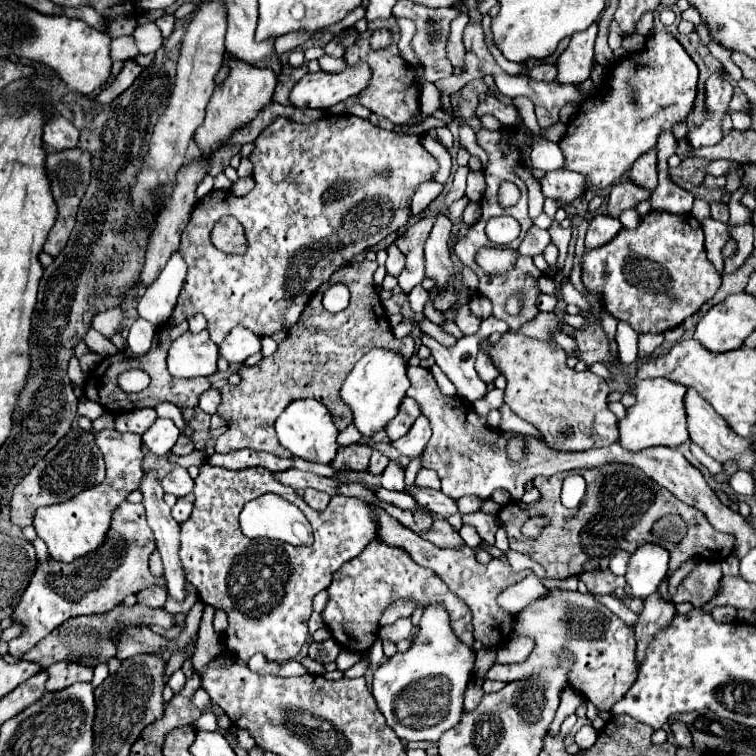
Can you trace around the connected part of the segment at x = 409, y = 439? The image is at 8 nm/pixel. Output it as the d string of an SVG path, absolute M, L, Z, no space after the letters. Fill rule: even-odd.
M419 416L415 420L415 424L411 426L411 430L401 438L391 442L393 448L397 448L401 454L405 454L407 458L417 458L421 456L421 452L425 450L427 442L431 436L431 428L429 428L429 420L425 420L425 416Z

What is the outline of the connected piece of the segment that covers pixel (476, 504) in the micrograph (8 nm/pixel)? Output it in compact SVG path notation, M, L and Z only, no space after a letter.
M464 496L457 500L458 510L461 514L474 513L480 510L483 500L474 496Z

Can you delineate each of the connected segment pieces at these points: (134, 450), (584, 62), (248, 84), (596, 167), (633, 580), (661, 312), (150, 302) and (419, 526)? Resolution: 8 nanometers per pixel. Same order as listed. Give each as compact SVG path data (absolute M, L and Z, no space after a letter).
M93 430L95 444L99 446L107 474L105 480L71 500L39 508L35 512L33 528L37 536L47 544L49 554L57 560L69 562L75 560L77 556L85 556L85 552L93 552L101 540L105 540L105 532L109 528L109 516L113 514L113 508L121 504L127 494L135 488L139 488L141 478L143 478L143 452L141 452L141 436L139 434L121 434L117 430Z
M597 24L583 32L573 34L567 50L557 58L557 82L581 84L589 78L593 66L593 44L597 36Z
M231 60L229 76L225 78L225 82L219 88L215 88L215 92L207 104L207 110L205 110L205 122L195 132L195 142L197 142L199 150L203 154L209 154L209 152L213 152L213 148L217 150L233 132L247 126L257 116L257 112L263 110L271 102L275 84L277 84L275 72L271 72L269 68L253 68L247 62Z
M657 32L655 38L647 38L647 44L641 52L625 56L615 62L611 68L611 98L605 100L601 96L593 96L585 100L577 116L569 122L565 136L559 142L559 148L565 156L565 170L579 172L585 176L585 186L589 192L603 190L611 186L615 180L623 176L625 170L633 166L633 162L645 154L649 148L655 148L657 136L661 130L671 130L675 122L687 118L693 108L693 100L697 94L697 66L683 50L683 46L669 34Z
M645 544L631 554L625 580L635 598L647 598L653 594L667 574L669 552L657 544Z
M651 210L649 214L639 218L639 226L635 230L621 228L619 234L599 248L585 248L581 262L581 282L589 294L601 296L603 310L607 310L617 320L631 324L631 328L639 334L651 332L667 332L679 326L685 318L693 316L721 286L721 274L707 260L703 246L703 230L693 214L671 214Z
M175 252L169 258L163 272L159 274L159 278L153 282L153 286L145 290L143 298L139 300L137 304L139 316L153 322L155 326L163 326L177 304L177 296L181 292L185 276L187 276L187 264L183 256Z
M375 500L375 504L379 504L389 516L397 518L403 526L407 526L413 532L425 532L433 524L433 518L429 514L425 514L425 512L419 512L419 510L403 510L399 506L393 506L393 504L387 504L387 502L381 502L381 500Z

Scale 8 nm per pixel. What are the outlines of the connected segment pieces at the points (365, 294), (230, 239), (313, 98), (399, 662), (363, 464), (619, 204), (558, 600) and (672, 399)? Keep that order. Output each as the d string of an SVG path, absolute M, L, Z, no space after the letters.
M349 262L341 266L333 276L331 282L341 282L350 290L351 298L349 306L339 312L331 314L323 310L321 296L327 288L317 288L317 292L311 296L309 304L301 312L299 320L289 328L289 336L279 342L277 352L269 358L259 360L255 366L241 366L239 376L241 382L237 386L223 386L221 392L221 406L217 414L227 422L227 432L219 436L215 444L215 452L233 452L241 448L251 450L263 450L271 452L279 458L289 458L289 450L283 450L275 436L275 420L285 410L285 406L297 398L313 398L319 400L329 414L333 416L333 422L337 430L345 430L349 420L349 408L341 404L337 390L341 388L341 380L353 370L353 364L365 356L371 348L387 348L397 350L407 362L415 352L415 340L411 336L405 336L403 342L397 340L391 332L391 326L387 322L385 308L379 300L377 290L373 288L373 272L377 268L377 262Z
M221 218L211 232L211 240L221 252L227 254L245 254L247 250L245 230L235 218Z
M357 64L345 68L339 74L325 72L307 72L291 90L289 104L295 108L319 108L327 110L351 96L357 96L369 82L369 66Z
M427 608L411 648L405 654L391 656L373 672L371 694L377 700L377 708L385 716L387 726L407 742L437 742L443 732L459 724L463 694L473 674L473 662L473 650L453 634L445 608Z
M351 444L351 446L339 448L331 468L347 470L347 472L363 472L363 470L367 470L369 456L371 456L371 448L359 446L359 444Z
M631 180L617 182L617 184L613 184L613 190L611 190L609 200L607 200L609 214L617 218L621 210L625 210L625 208L635 208L637 202L647 200L647 198L649 198L649 190L647 190L647 188L641 188L641 186L633 184Z
M551 590L549 598L535 600L515 616L513 636L519 634L535 638L535 648L529 658L519 664L491 666L485 674L485 680L525 680L539 672L543 666L555 664L557 652L565 648L575 656L575 664L569 672L569 684L599 710L609 712L611 706L621 700L621 696L625 696L625 690L629 690L637 678L633 627L623 624L623 620L613 616L613 612L607 612L607 608L601 608L601 604L597 604L591 594Z
M629 378L629 386L635 394L635 404L627 408L625 418L617 422L619 428L619 444L629 452L639 452L651 446L669 446L675 448L689 440L689 432L685 428L685 406L681 404L681 396L685 396L685 386L673 384L665 378Z

